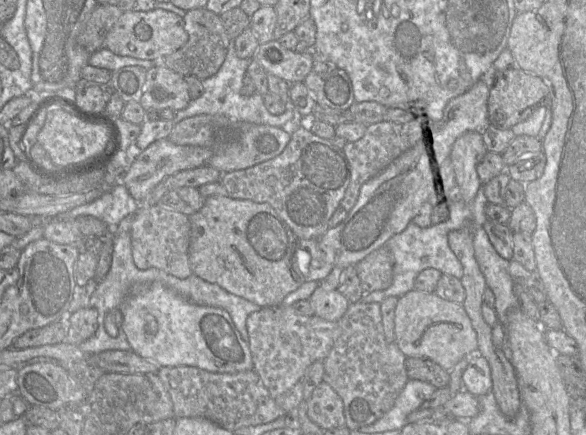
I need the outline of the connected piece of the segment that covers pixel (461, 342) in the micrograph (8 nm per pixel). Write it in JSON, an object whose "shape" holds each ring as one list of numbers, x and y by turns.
{"shape":[[416,289,399,298,395,310,395,343,407,358,429,358,449,373,464,357,478,353,477,334,464,306,445,300,435,292,423,292]]}

